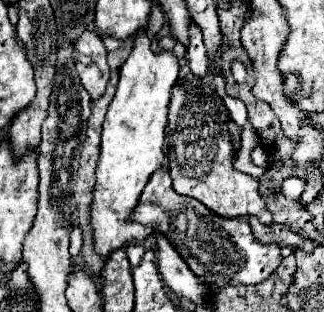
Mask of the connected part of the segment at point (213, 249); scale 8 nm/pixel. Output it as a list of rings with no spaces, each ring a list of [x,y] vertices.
[[[160,168],[150,176],[128,220],[150,226],[154,232],[164,234],[190,266],[190,270],[198,278],[216,284],[216,288],[220,288],[220,284],[260,284],[282,262],[280,246],[256,240],[248,220],[224,220],[224,216],[208,212],[208,208],[204,208],[204,204],[200,204],[198,200],[174,192],[166,168]]]

